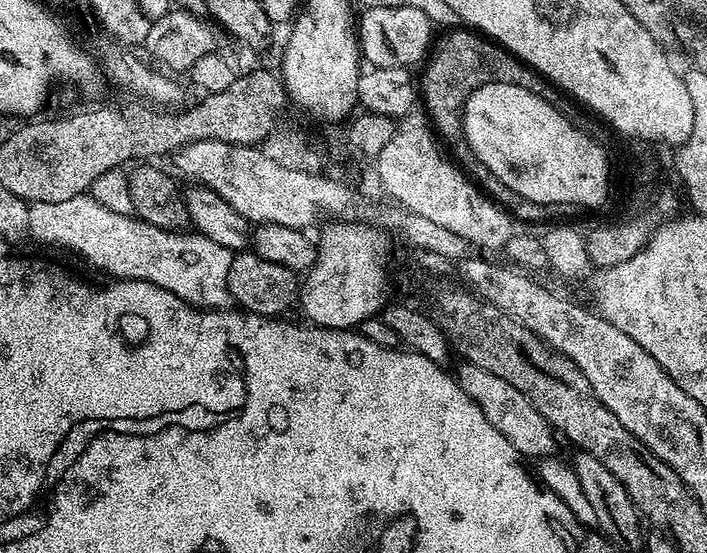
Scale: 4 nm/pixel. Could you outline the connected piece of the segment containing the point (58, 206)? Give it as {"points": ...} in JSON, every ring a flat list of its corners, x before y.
{"points":[[91,194,75,196,66,202,29,203,28,230,31,239,53,244,56,248,73,248,74,251,81,252,94,267,109,272,109,277,117,280,145,280,162,290,170,290,170,294,204,310,224,310,233,303,228,289,228,271,234,252,195,230,189,231,189,236,184,236,186,234,179,231,160,229,150,222,137,219,135,215,124,215,108,209]]}

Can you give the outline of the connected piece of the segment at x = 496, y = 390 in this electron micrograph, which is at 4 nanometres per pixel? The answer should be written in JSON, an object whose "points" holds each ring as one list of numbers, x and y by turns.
{"points":[[467,362,461,365,461,368,455,369,454,372,460,389,480,407,482,414,486,414,486,422,490,422,490,426,494,426,498,434,506,437,510,446,514,446,514,450,519,452,521,457,543,458,557,451,558,433,556,429,546,422,546,418,542,418,542,414,538,414,538,410,532,405,530,398,522,394,522,390,514,390,514,386,506,382,506,378,498,378,498,374,490,374,490,370,482,370]]}

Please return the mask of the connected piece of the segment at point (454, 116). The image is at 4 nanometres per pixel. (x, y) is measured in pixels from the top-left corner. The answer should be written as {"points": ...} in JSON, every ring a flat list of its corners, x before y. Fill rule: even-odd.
{"points":[[464,26,445,31,443,34,445,36,437,35,433,39,422,64,424,73,418,76,418,96,422,104,424,100,424,108,428,111,427,123,441,141,452,140,455,136,457,139,461,135,462,109,466,98,474,90,478,90,478,86,490,82,510,82,510,86,522,86,522,90,538,94,538,98,550,102,565,114,571,113,571,108,574,108,573,101,556,85,528,64,522,63,517,56,489,40,487,36,477,34]]}

